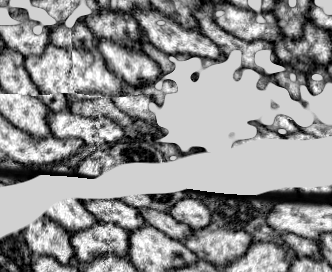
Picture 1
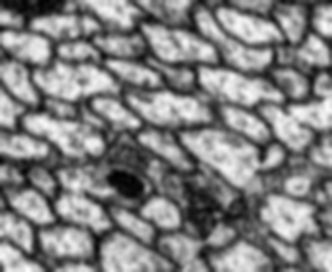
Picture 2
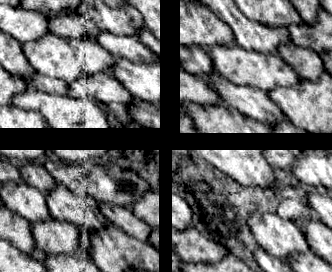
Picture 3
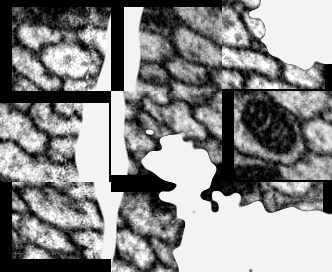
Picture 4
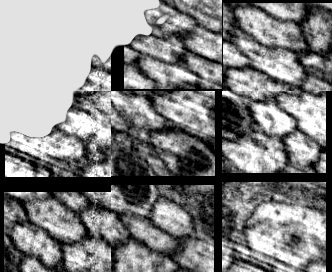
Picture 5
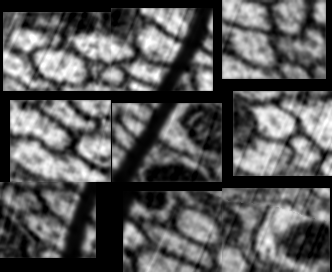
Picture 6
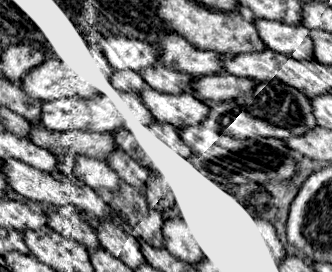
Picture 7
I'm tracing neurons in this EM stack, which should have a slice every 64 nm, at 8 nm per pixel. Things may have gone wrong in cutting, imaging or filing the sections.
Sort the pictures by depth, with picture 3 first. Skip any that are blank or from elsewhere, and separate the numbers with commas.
3, 2, 1, 5, 6, 4, 7

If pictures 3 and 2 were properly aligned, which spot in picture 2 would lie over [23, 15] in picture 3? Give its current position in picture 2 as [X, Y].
[21, 33]

